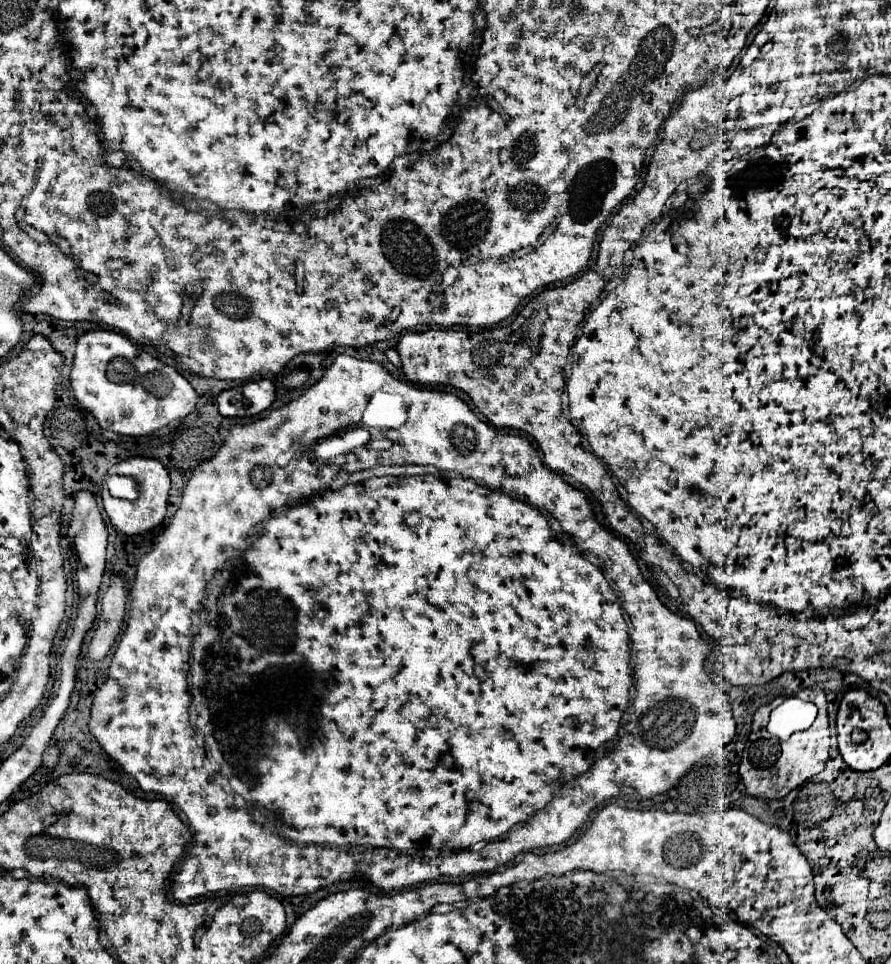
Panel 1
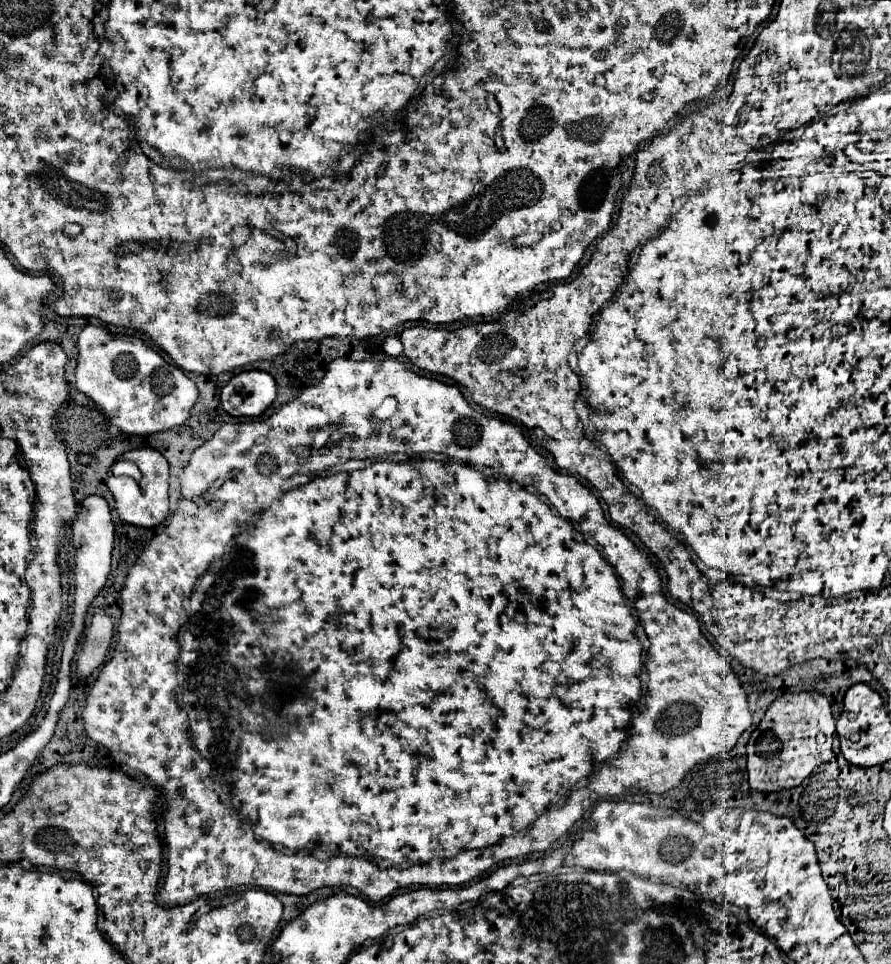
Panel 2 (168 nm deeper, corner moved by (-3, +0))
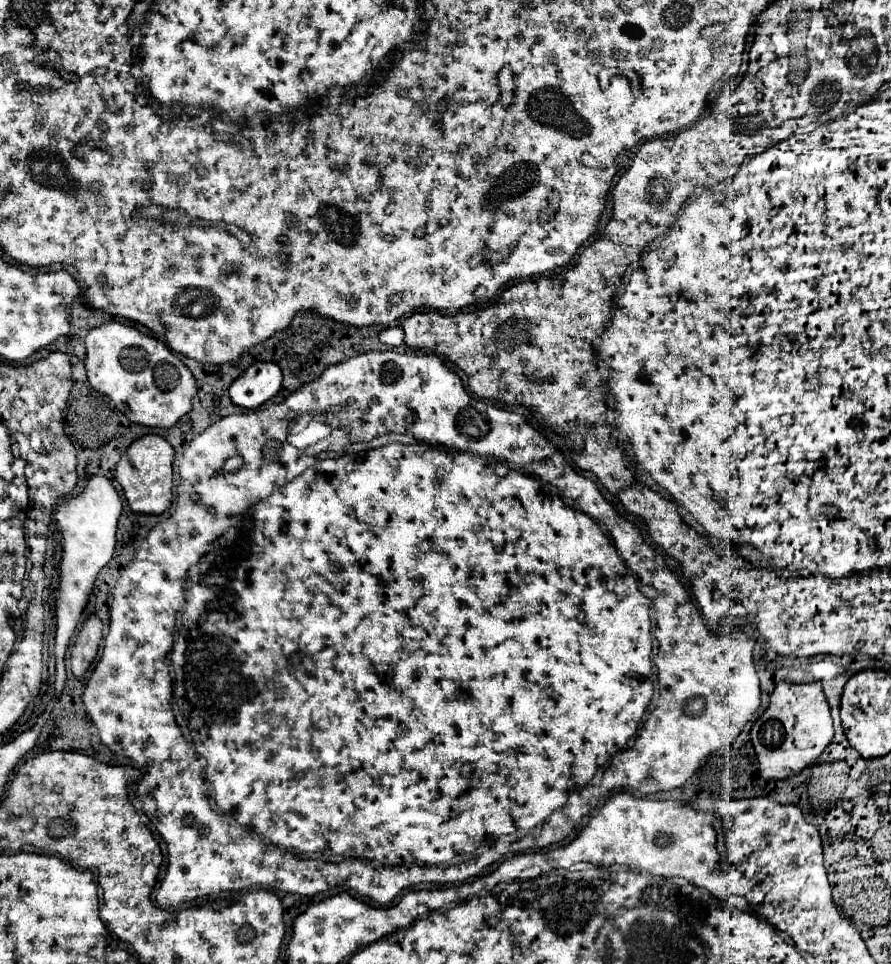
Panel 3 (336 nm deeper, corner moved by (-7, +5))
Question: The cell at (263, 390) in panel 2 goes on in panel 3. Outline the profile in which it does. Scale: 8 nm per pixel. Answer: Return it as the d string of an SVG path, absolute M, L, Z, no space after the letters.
M260 361L252 363L230 385L230 399L244 409L256 409L274 397L282 387L282 371L276 363Z

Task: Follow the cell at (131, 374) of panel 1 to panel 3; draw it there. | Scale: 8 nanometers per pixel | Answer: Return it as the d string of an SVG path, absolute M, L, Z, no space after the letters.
M106 323L86 335L88 383L108 395L138 425L172 427L192 409L196 381L188 367L158 339L122 323Z

